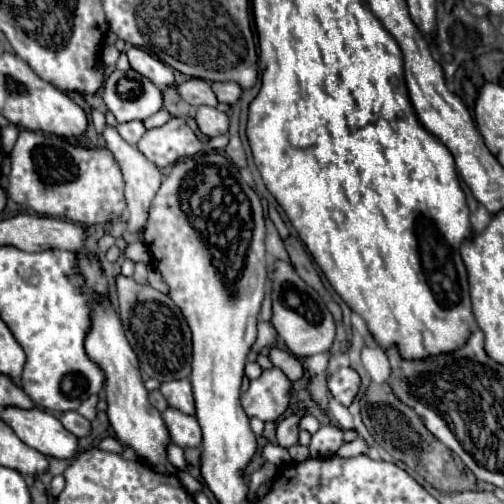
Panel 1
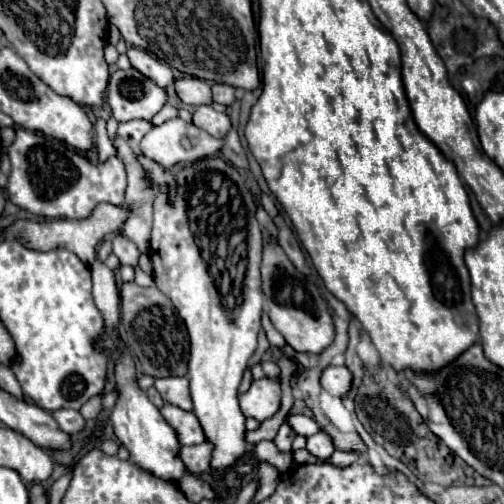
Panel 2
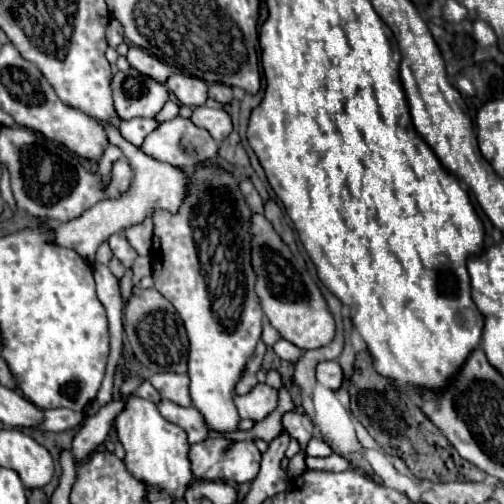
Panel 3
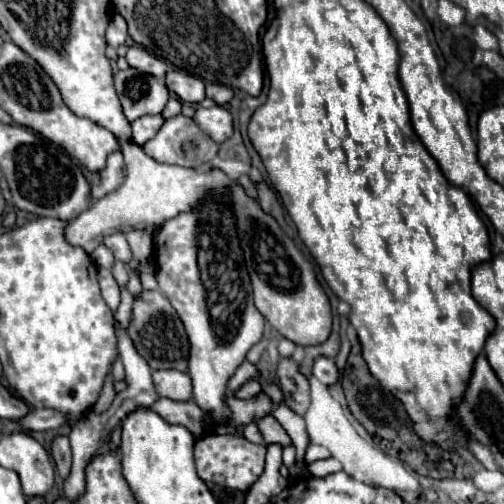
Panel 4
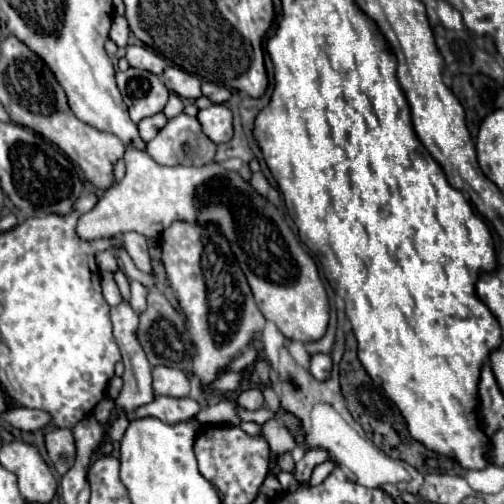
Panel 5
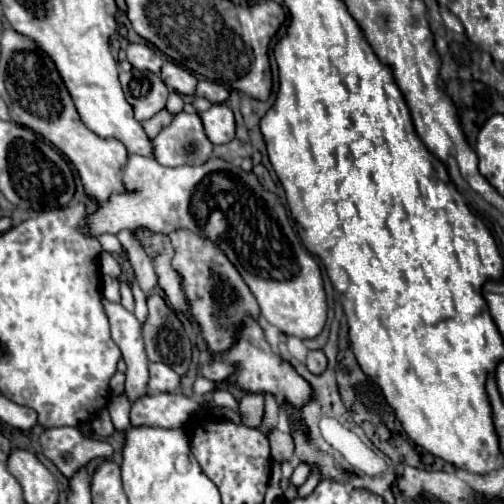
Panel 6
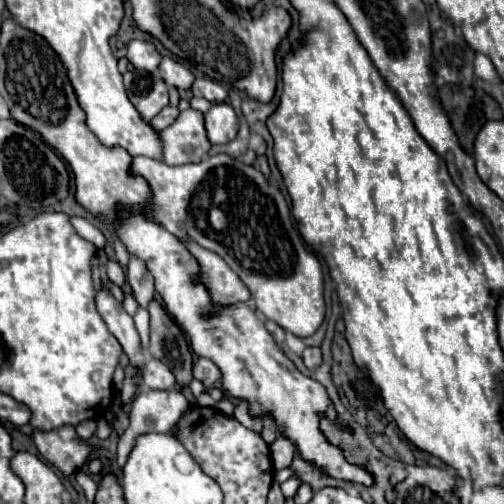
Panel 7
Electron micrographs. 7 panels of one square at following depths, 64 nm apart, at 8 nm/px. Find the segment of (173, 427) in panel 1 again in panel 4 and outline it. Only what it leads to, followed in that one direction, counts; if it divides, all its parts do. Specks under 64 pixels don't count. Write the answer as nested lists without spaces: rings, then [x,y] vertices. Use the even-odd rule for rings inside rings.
[[[158,398],[156,404],[150,406],[152,412],[156,412],[160,418],[164,418],[168,424],[182,424],[186,426],[196,438],[204,434],[202,428],[202,410],[194,400],[178,402],[170,398]]]

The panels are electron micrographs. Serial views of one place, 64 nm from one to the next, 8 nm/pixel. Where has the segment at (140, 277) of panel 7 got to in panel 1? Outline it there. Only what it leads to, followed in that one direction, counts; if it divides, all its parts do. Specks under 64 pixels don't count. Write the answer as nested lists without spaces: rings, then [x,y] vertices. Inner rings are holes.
[[[106,126],[106,130],[104,130],[104,140],[106,140],[106,148],[114,154],[116,162],[120,164],[122,174],[124,174],[124,182],[126,182],[126,206],[128,206],[128,208],[126,208],[126,210],[128,210],[128,214],[126,214],[128,232],[132,232],[132,234],[142,234],[142,232],[144,232],[144,226],[146,226],[146,222],[148,222],[148,210],[150,210],[152,198],[156,196],[156,192],[158,192],[158,188],[160,188],[162,174],[160,174],[160,170],[158,170],[152,162],[148,162],[148,160],[144,158],[144,154],[142,154],[138,148],[130,146],[126,140],[122,140],[120,134],[116,132],[116,128],[108,128],[108,126]]]

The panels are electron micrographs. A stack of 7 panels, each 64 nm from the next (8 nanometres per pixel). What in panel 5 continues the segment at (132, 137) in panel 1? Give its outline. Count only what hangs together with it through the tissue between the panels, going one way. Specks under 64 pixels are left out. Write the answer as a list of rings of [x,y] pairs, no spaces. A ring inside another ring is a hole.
[[[158,112],[156,116],[148,116],[148,118],[140,120],[138,130],[140,130],[142,140],[144,140],[144,142],[150,142],[150,140],[160,132],[160,128],[166,126],[166,122],[168,122],[168,118],[166,118],[162,112]]]

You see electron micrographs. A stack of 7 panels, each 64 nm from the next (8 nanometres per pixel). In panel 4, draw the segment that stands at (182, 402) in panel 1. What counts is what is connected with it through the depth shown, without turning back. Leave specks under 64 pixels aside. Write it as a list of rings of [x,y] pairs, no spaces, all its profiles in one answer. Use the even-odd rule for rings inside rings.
[[[154,370],[152,380],[158,396],[172,400],[190,400],[192,398],[192,380],[186,372],[180,370]]]

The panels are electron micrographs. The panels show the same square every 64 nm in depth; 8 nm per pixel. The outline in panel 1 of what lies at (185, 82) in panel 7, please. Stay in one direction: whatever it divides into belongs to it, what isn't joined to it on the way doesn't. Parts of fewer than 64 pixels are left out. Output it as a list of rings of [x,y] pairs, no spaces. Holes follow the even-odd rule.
[[[190,78],[182,84],[178,84],[178,92],[182,96],[184,102],[192,104],[192,106],[216,106],[218,100],[210,88],[210,82],[206,80],[200,80],[200,78]]]

